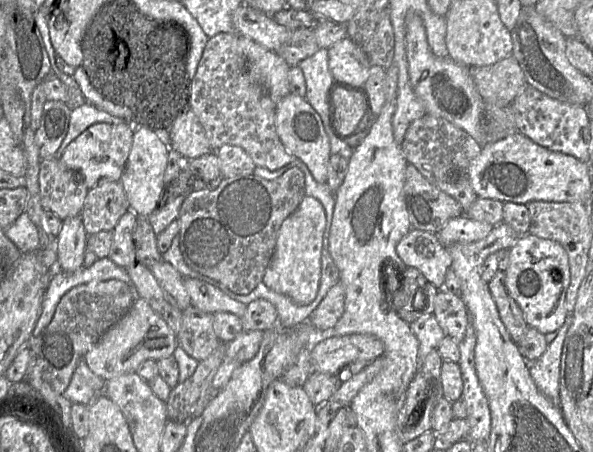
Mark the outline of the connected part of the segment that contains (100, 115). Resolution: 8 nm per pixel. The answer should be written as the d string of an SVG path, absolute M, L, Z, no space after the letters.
M85 103L71 112L67 134L55 153L54 158L59 159L72 141L96 123L127 124L132 126L132 130L136 130L139 127L139 125L133 124L133 122L111 116L95 106Z

